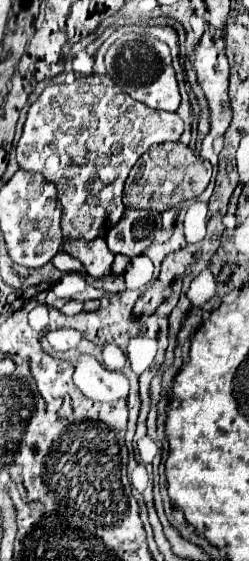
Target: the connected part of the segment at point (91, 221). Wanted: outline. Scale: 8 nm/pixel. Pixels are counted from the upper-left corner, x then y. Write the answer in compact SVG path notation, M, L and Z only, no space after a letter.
M88 75L74 83L50 85L42 91L36 103L30 105L22 137L16 145L18 165L26 173L40 173L58 189L58 203L62 205L62 239L92 241L106 237L108 231L124 215L124 183L134 163L150 149L150 145L178 141L184 123L178 113L164 113L148 109L144 103L124 93L108 75Z

